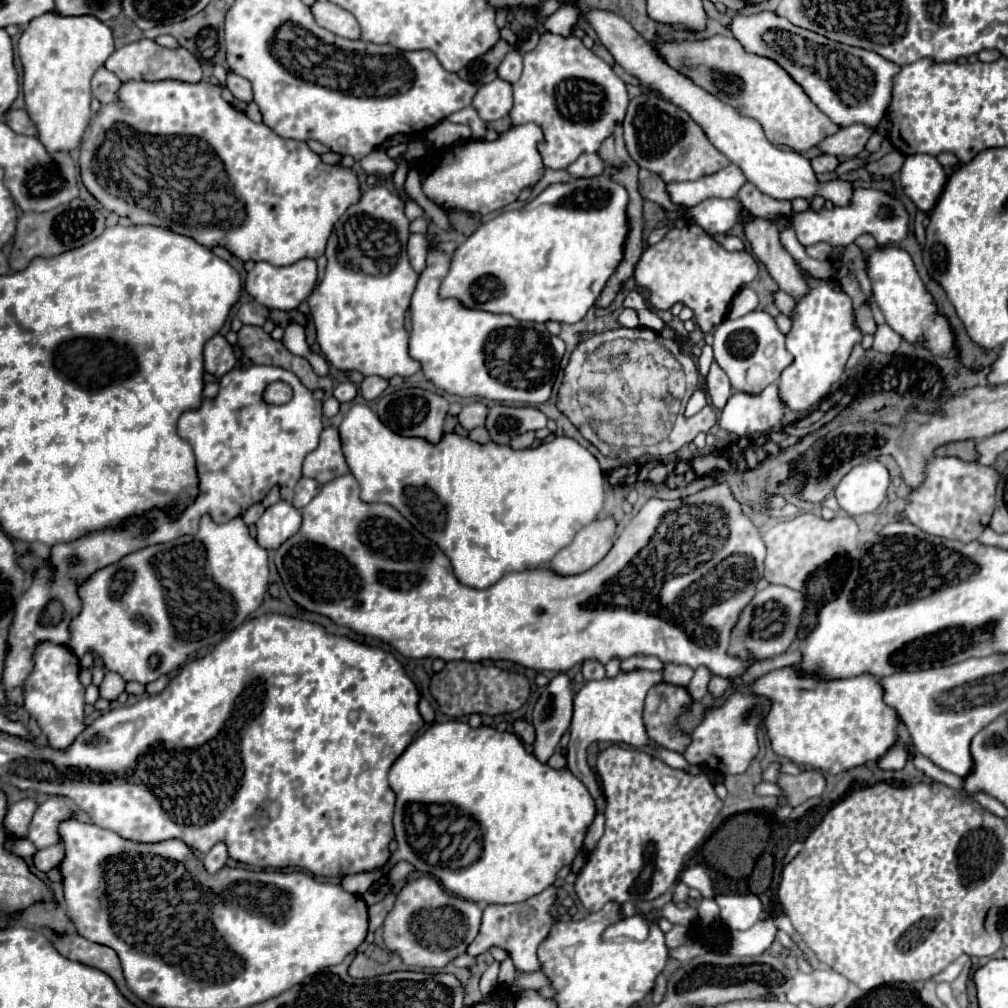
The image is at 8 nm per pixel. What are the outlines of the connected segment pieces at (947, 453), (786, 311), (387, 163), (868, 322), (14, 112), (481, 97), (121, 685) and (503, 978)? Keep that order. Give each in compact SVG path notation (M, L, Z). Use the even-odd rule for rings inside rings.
M957 441L957 443L947 443L935 451L937 457L959 457L965 463L975 461L975 441Z
M777 291L777 293L773 295L773 299L775 299L775 303L777 303L777 307L781 309L783 315L795 317L795 307L797 307L797 303L795 303L793 297L789 297L789 295L783 293L783 291Z
M373 149L367 157L361 159L361 167L363 171L373 175L393 175L393 171L397 169L397 161L389 159L385 155L385 149Z
M863 305L859 311L857 311L857 325L859 325L859 329L863 331L863 333L871 333L873 335L873 331L875 331L875 321L873 321L873 315L871 315L871 309L869 309L869 305Z
M11 109L7 125L21 135L37 135L37 127L25 109Z
M503 79L483 85L473 99L473 107L485 123L507 117L513 109L513 85Z
M107 671L103 681L101 681L101 685L99 685L99 695L103 699L115 701L123 691L125 691L125 681L121 679L121 675L117 675L113 671Z
M510 957L500 964L497 981L503 985L511 985L514 981L516 969Z

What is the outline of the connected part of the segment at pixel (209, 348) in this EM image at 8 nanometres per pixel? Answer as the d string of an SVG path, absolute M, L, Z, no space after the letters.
M215 335L213 339L205 343L203 357L205 357L205 371L215 375L217 379L223 377L227 371L231 371L237 365L231 345L225 341L223 335Z

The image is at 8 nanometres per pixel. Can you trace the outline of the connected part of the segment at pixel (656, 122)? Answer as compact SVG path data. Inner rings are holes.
M643 93L643 99L631 99L623 123L623 133L627 151L637 161L637 165L657 173L665 183L697 181L729 165L729 159L711 145L701 127L691 121L685 111L651 93Z

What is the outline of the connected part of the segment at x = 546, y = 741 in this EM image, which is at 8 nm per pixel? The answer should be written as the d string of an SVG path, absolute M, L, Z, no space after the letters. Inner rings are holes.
M559 673L549 681L545 691L533 709L533 727L537 731L533 755L547 763L553 755L561 735L569 729L573 715L573 691L571 679L565 673Z

